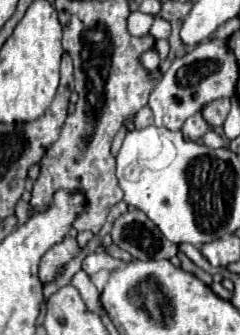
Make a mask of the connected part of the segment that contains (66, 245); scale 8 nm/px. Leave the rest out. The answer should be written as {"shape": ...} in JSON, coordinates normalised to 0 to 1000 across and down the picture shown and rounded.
{"shape":[[[275,704],[250,728],[217,734],[217,740],[183,758],[183,770],[175,770],[175,782],[167,782],[158,830],[175,836],[175,848],[217,842],[217,836],[242,824],[242,806],[250,806],[275,782],[292,782],[325,752],[333,752],[325,722],[317,722],[317,710],[300,710],[300,704]]]}

